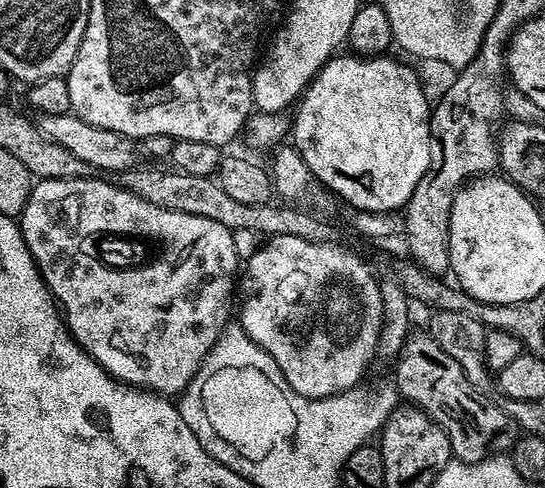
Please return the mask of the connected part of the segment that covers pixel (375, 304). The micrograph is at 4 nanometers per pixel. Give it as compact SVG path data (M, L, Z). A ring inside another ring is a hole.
M274 235L267 240L265 247L260 247L253 253L242 267L242 295L244 291L244 304L238 307L238 323L243 327L246 334L251 337L259 347L274 361L278 361L278 369L290 381L290 385L302 397L307 399L325 399L331 395L340 395L343 391L351 391L357 386L356 383L364 375L364 370L376 359L376 346L380 344L380 328L384 326L384 302L380 292L380 281L377 272L371 271L358 256L344 247L339 247L339 242L315 243L302 237L290 237Z

